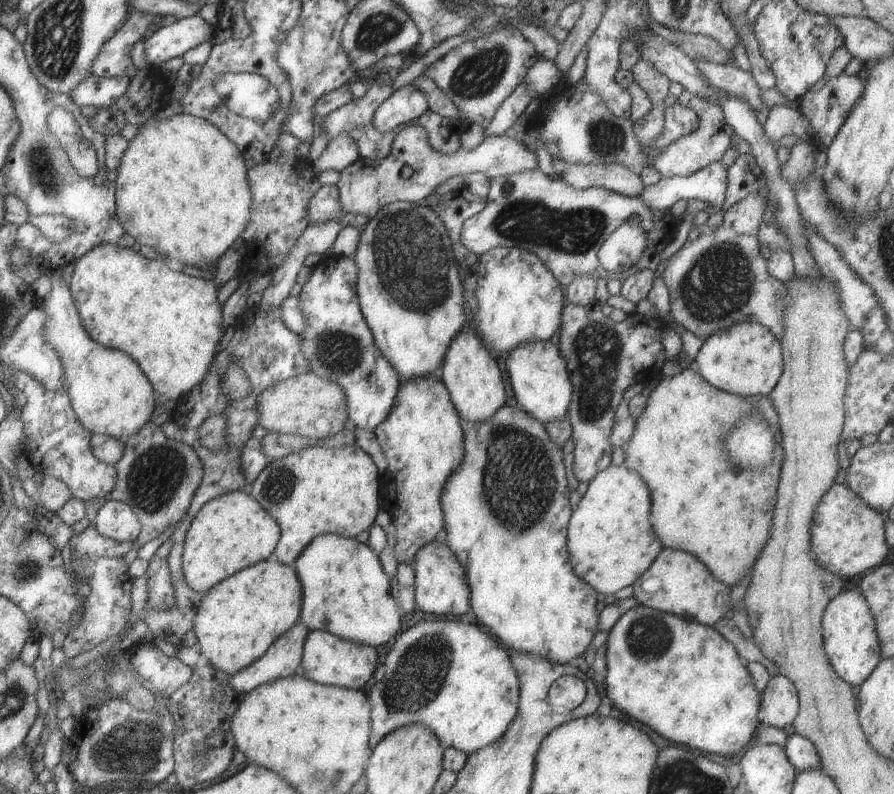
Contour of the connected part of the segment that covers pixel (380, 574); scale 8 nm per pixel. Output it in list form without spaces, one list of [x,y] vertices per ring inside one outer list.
[[[334,533],[315,536],[292,565],[303,590],[299,620],[311,631],[326,630],[341,639],[376,647],[386,644],[390,639],[394,640],[394,636],[402,628],[399,604],[392,597],[390,578],[384,572],[379,556],[366,543],[356,540],[356,537],[345,537]]]

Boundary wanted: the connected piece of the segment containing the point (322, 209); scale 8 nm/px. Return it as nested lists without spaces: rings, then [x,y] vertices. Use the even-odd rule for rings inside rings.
[[[322,184],[309,200],[307,211],[310,225],[338,219],[343,227],[354,227],[362,232],[369,221],[366,215],[353,215],[342,206],[337,185]]]

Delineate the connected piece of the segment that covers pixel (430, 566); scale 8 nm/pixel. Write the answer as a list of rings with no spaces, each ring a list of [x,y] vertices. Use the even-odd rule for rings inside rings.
[[[444,536],[427,542],[415,554],[415,601],[417,607],[428,614],[460,616],[471,608],[471,590],[463,564],[445,543]]]

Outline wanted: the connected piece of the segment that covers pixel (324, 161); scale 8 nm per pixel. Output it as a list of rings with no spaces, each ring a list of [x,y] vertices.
[[[340,135],[328,143],[322,156],[312,164],[312,169],[316,174],[326,169],[335,170],[338,174],[360,157],[357,142],[351,136]]]

